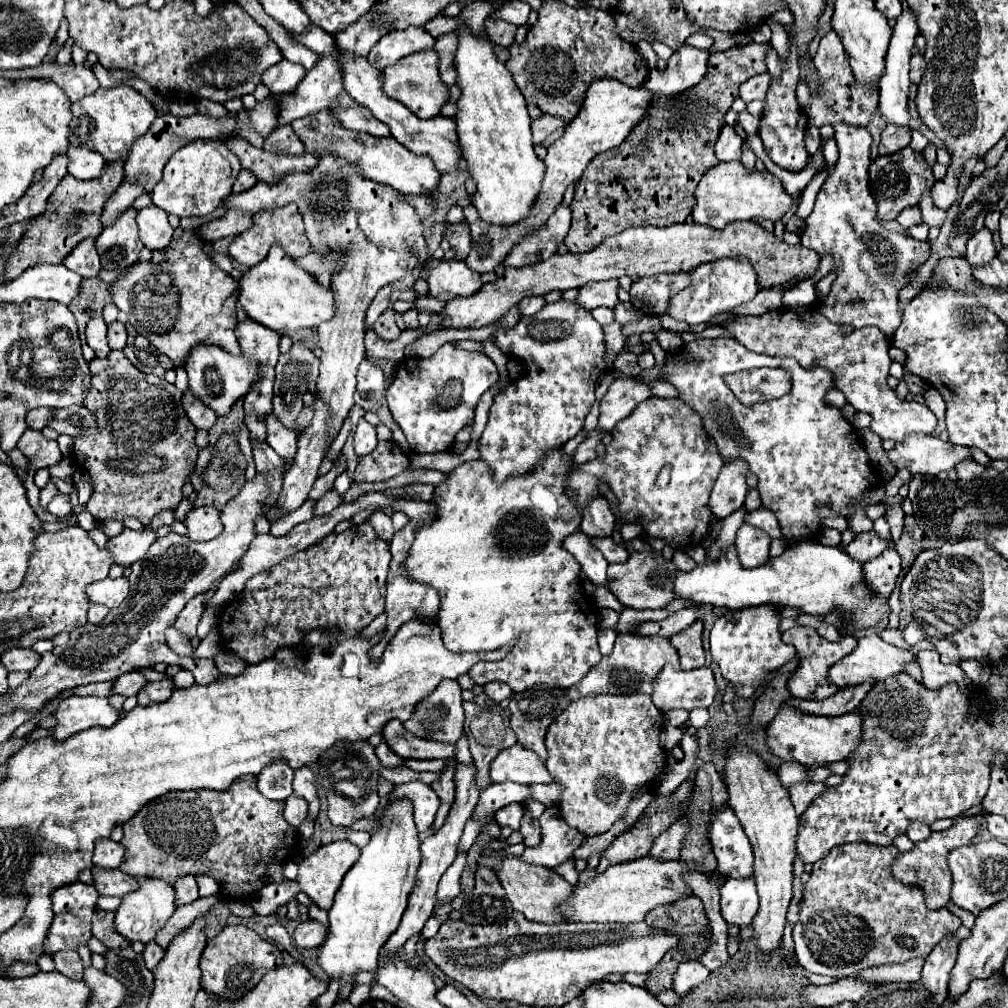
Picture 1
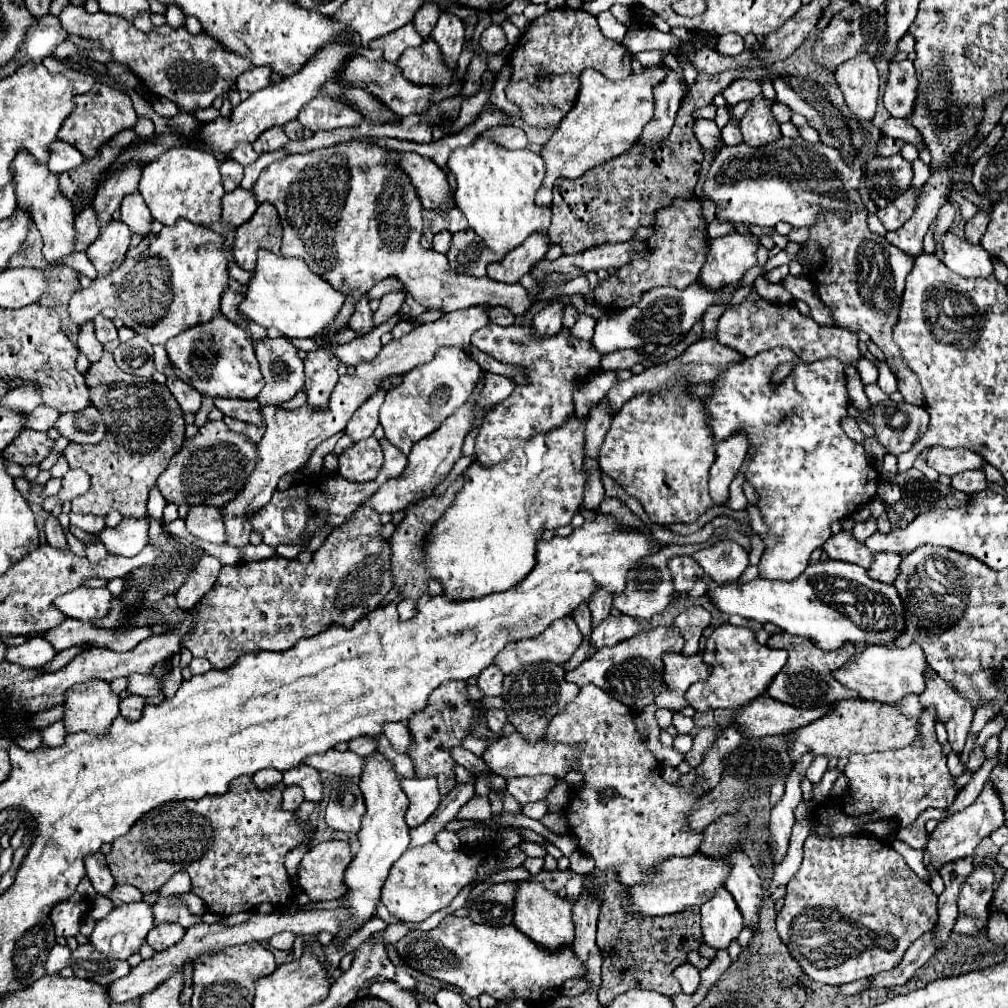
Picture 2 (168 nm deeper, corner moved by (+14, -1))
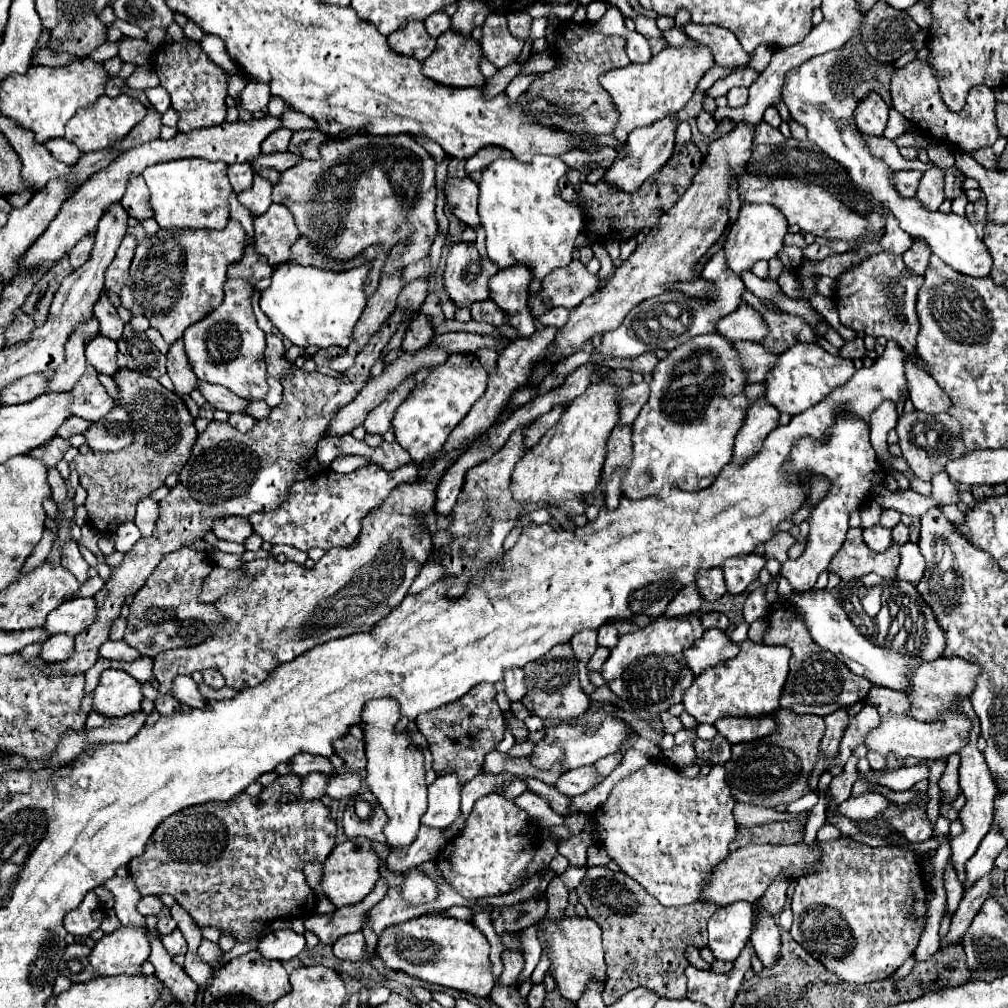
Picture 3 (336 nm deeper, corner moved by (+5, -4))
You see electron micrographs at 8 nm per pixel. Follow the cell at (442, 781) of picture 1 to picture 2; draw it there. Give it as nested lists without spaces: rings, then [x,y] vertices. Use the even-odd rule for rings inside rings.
[[[450,680],[442,686],[438,686],[428,700],[428,706],[422,712],[416,712],[408,720],[410,734],[414,738],[414,746],[410,748],[410,758],[416,766],[416,776],[418,778],[436,778],[438,780],[438,790],[442,796],[446,796],[454,786],[454,760],[450,758],[450,748],[460,746],[462,738],[470,734],[472,722],[478,722],[476,708],[466,704],[466,682],[464,680]]]

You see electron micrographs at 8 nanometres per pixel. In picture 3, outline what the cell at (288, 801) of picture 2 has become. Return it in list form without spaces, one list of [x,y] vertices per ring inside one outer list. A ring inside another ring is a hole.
[[[309,773],[307,777],[303,777],[303,799],[311,801],[311,799],[321,799],[325,795],[325,787],[327,787],[327,777],[323,773]]]

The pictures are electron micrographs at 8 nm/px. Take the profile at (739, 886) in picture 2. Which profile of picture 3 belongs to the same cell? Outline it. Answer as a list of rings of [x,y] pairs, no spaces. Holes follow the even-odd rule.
[[[765,915],[757,919],[755,929],[751,933],[751,943],[763,967],[771,967],[777,963],[779,949],[781,949],[781,931],[771,917]]]

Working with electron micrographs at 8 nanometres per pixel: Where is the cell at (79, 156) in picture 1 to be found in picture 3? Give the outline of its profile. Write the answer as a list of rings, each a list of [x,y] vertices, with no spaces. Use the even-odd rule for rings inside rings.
[[[65,137],[49,139],[45,143],[45,147],[51,151],[51,155],[55,159],[59,159],[61,163],[67,163],[67,165],[75,165],[79,161],[79,157],[81,157],[81,151],[73,143],[69,143]]]

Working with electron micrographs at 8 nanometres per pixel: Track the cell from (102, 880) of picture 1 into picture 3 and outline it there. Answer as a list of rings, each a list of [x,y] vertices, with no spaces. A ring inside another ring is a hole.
[[[143,897],[143,899],[139,901],[137,909],[139,909],[139,913],[141,913],[141,915],[145,915],[145,917],[149,917],[149,915],[157,917],[157,915],[159,915],[159,911],[163,909],[163,903],[161,903],[161,899],[159,899],[159,897]]]

